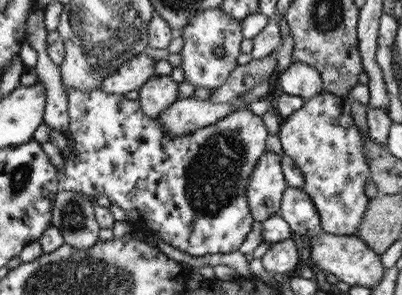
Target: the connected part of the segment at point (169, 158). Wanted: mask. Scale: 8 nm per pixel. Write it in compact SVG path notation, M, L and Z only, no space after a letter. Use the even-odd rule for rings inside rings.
M69 89L66 93L68 98L69 127L65 129L64 135L67 138L67 147L62 150L65 163L63 170L59 170L59 180L63 192L77 192L96 199L98 196L107 197L111 203L116 204L125 211L127 221L133 226L134 231L152 230L153 234L161 238L169 246L181 252L191 255L191 257L202 257L207 254L227 254L237 251L242 242L247 238L253 229L255 219L251 215L250 205L247 203L246 188L250 185L251 173L255 170L255 165L263 153L267 152L267 135L269 130L263 124L262 116L255 115L250 109L237 110L229 113L225 118L219 119L215 124L197 128L191 134L167 134L163 126L156 118L149 118L143 114L141 103L137 100L129 100L125 94L102 94L79 89Z

